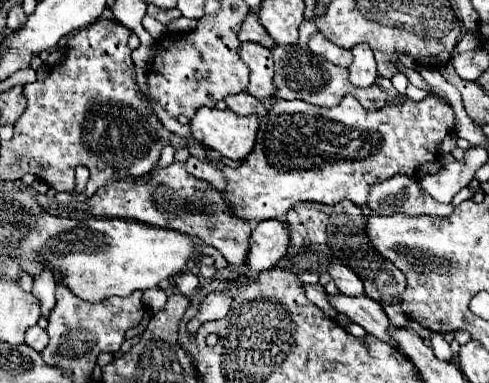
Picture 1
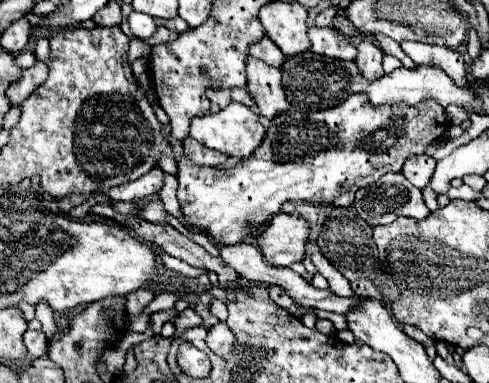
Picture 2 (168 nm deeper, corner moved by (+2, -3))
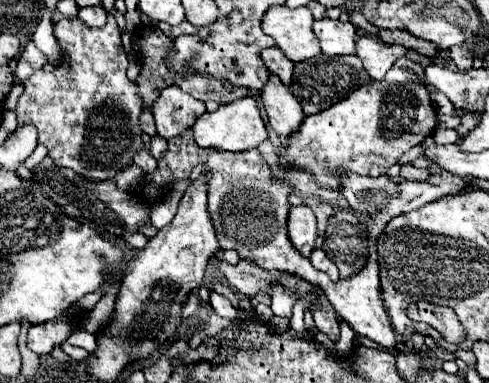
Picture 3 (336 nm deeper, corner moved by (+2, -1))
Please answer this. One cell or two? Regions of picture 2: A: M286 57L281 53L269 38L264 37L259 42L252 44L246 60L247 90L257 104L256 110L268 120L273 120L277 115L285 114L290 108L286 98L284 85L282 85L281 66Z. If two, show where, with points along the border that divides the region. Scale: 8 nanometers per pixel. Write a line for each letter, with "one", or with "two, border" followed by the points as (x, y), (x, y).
A: two, border (249, 55), (265, 62), (280, 69)

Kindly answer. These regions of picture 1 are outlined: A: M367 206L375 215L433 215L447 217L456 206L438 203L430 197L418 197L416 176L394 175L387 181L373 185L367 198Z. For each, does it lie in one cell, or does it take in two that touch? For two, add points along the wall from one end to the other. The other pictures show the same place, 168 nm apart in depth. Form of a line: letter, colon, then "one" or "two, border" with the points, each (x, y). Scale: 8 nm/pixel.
A: one

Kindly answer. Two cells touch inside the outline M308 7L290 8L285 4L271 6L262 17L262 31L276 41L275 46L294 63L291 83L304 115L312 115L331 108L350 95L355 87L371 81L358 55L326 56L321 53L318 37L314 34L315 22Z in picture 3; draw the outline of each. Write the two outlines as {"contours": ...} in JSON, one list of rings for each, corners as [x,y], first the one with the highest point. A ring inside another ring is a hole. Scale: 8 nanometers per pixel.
{"contours":[[[[281,4],[271,6],[262,17],[262,31],[276,41],[275,46],[292,63],[321,54],[318,37],[313,31],[315,20],[310,11],[304,6],[290,8]]],[[[321,53],[309,60],[294,63],[289,87],[293,96],[298,99],[304,115],[312,115],[331,108],[349,96],[357,85],[369,81],[371,77],[364,69],[358,55],[326,56]]]]}

